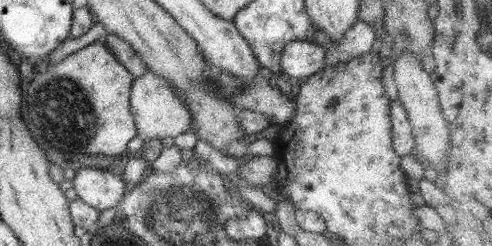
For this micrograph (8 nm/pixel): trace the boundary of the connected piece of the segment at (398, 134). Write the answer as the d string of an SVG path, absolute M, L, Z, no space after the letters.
M391 100L391 108L389 112L391 115L391 136L392 145L395 152L400 156L407 156L407 154L415 152L415 136L407 111L399 100Z

